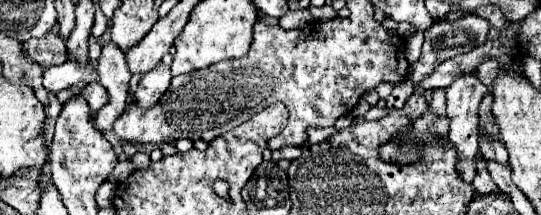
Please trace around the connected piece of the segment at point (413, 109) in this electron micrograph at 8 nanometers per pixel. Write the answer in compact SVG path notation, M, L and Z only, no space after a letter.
M414 92L414 94L406 100L406 104L404 104L404 112L406 112L408 118L416 118L416 116L424 114L426 110L428 110L426 100L424 100L424 96L418 94L418 92Z

